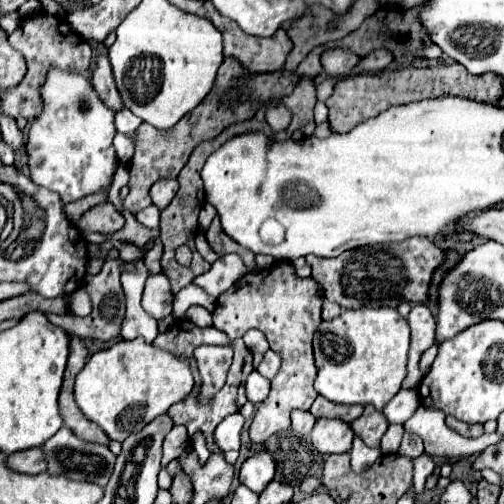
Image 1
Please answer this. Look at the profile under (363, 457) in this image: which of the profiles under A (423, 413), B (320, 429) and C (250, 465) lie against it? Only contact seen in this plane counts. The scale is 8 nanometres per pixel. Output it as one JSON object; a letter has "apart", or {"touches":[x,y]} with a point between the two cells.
{"A":"apart","B":{"touches":[351,443]},"C":"apart"}

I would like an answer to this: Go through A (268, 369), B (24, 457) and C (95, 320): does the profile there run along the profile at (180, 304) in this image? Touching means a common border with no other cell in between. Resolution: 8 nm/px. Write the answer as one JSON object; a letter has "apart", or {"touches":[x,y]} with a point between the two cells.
{"A":"apart","B":"apart","C":"apart"}

